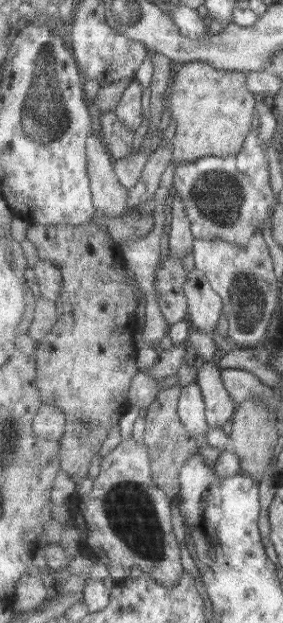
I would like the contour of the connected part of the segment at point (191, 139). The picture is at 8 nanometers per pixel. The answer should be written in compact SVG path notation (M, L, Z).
M194 61L190 63L185 63L182 65L182 69L178 71L177 81L172 86L172 114L173 118L178 123L178 130L174 136L174 146L170 149L174 150L177 156L175 162L176 166L182 166L183 164L188 164L192 161L197 161L198 159L204 159L207 156L234 156L245 151L247 147L247 142L249 136L256 130L256 120L258 120L258 114L256 110L259 110L258 93L252 92L248 88L248 73L246 71L231 71L218 68L215 64L204 62L204 61Z

